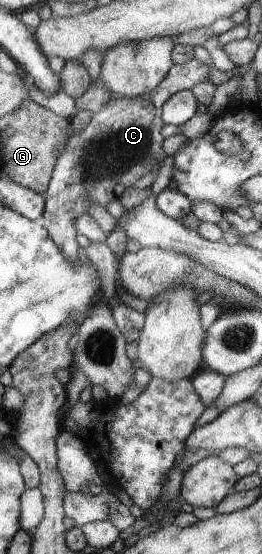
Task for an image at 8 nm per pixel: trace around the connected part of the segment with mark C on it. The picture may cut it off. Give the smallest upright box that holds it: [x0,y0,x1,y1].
[40,58,212,262]

